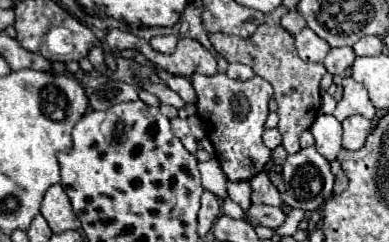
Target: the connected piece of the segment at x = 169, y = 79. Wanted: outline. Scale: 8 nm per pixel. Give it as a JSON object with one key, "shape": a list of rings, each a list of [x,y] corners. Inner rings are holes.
{"shape":[[[158,69],[158,75],[160,75],[160,77],[164,79],[164,83],[166,83],[172,91],[176,91],[186,103],[194,103],[194,101],[196,101],[196,91],[194,91],[194,87],[190,85],[188,79],[178,77],[178,75],[172,75],[172,73],[164,71],[164,69]]]}

